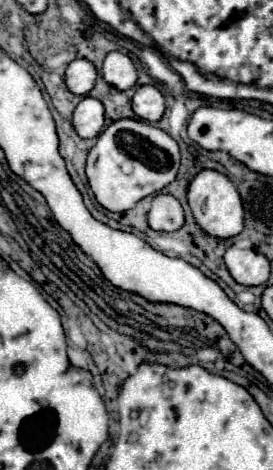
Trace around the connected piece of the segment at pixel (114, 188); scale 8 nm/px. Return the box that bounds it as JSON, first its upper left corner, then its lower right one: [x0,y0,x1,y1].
[88,119,180,213]

